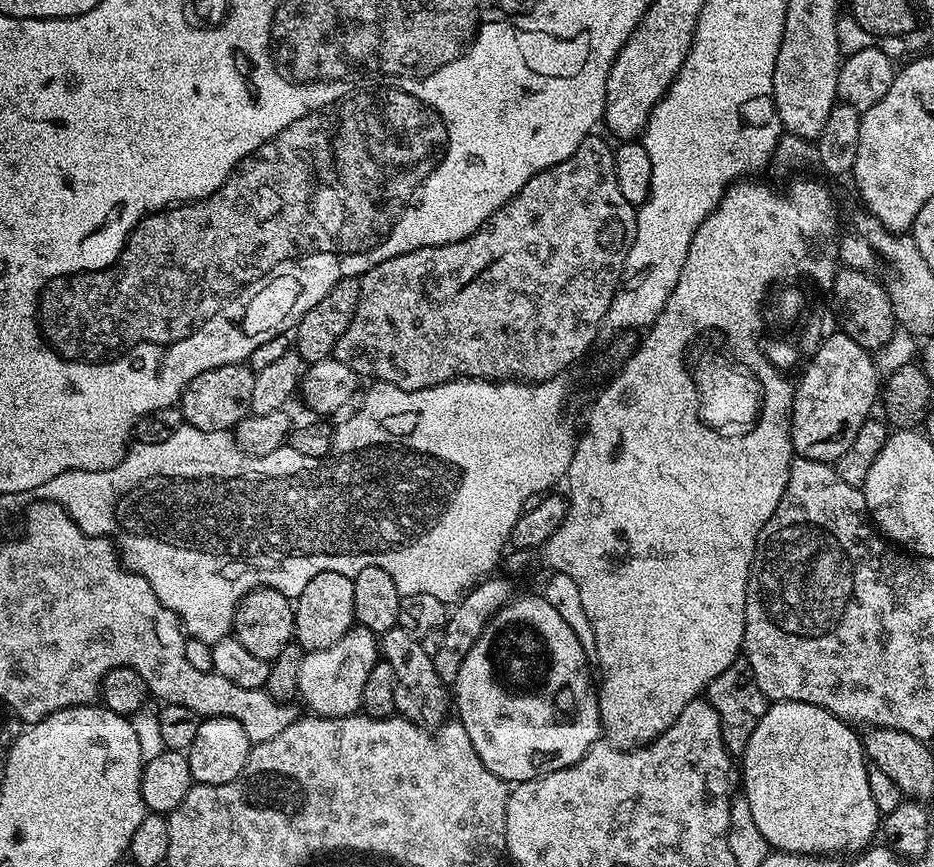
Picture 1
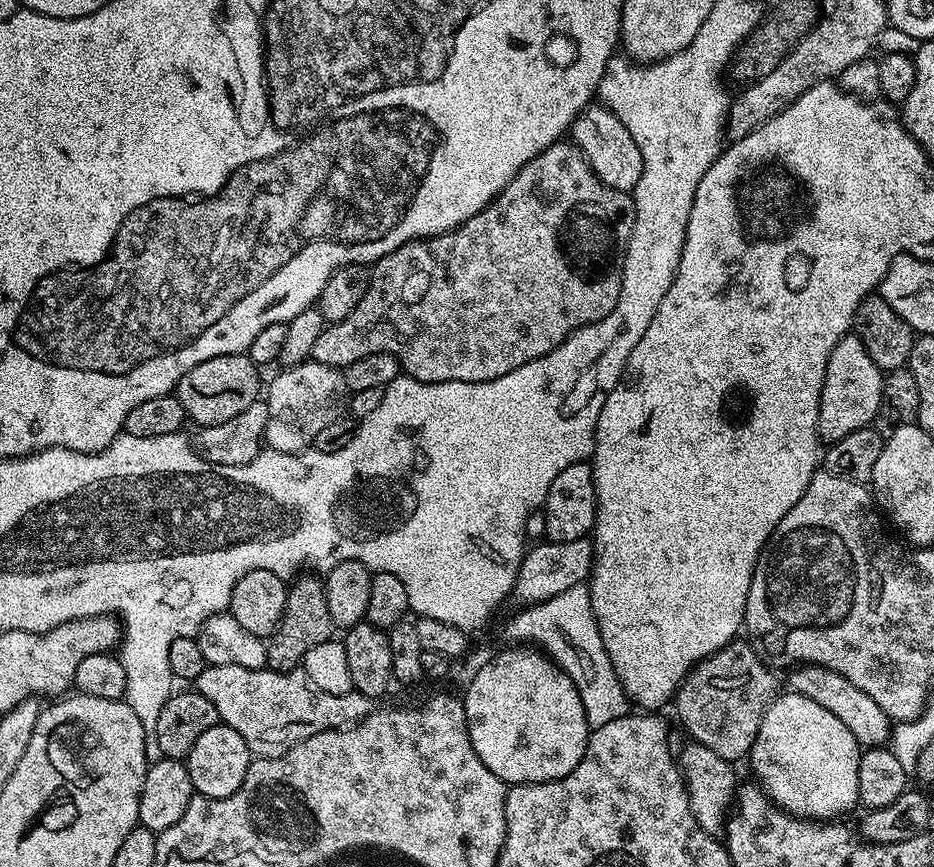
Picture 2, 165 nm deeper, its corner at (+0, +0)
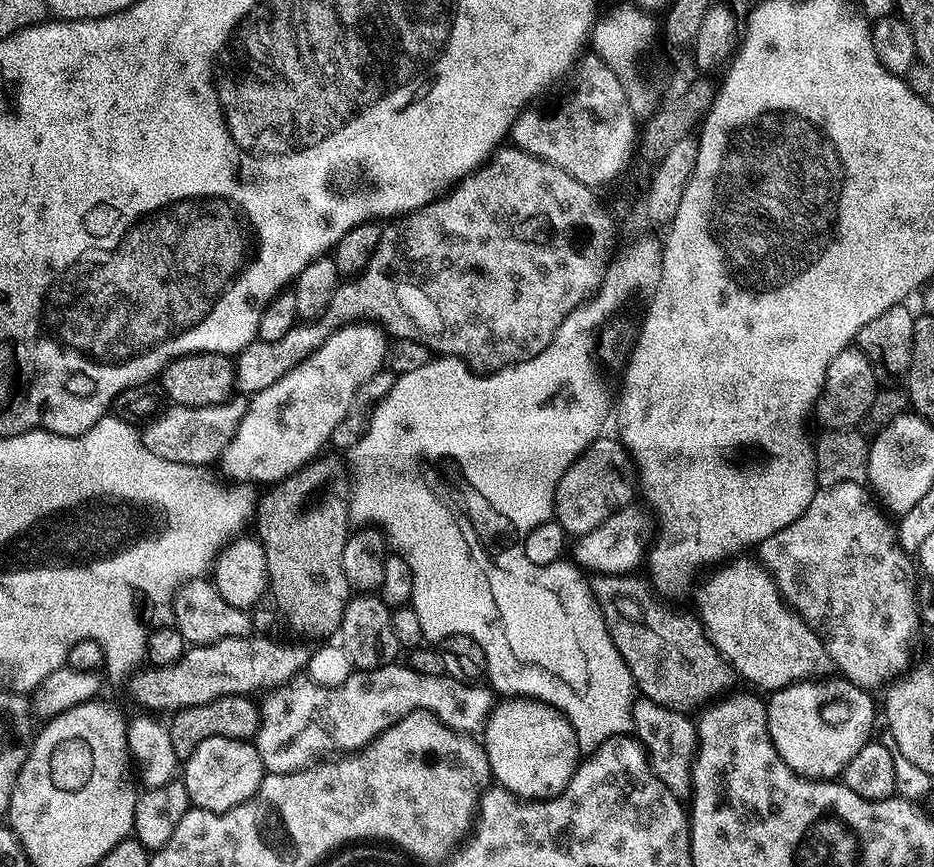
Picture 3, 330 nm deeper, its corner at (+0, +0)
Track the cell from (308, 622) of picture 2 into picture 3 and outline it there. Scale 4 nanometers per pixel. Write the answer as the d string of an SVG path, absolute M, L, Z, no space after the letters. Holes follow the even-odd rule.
M317 458L316 468L308 464L308 472L304 472L304 476L297 472L296 480L287 476L284 488L271 485L265 491L268 493L259 497L254 509L255 535L266 554L270 600L272 596L289 630L305 636L300 637L305 641L324 642L327 636L335 637L350 599L346 574L342 570L342 550L350 535L348 508L340 508L340 524L332 524L328 516L324 516L324 524L316 524L320 516L306 511L306 505L321 495L325 487L323 484L340 471L342 464L339 459L332 464L324 464Z

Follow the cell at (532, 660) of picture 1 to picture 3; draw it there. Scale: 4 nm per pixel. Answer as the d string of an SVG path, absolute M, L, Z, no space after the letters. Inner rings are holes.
M504 698L493 707L482 729L484 752L492 767L493 781L507 792L514 793L522 800L549 800L562 790L574 778L576 767L580 765L582 753L576 741L576 731L568 718L554 706L545 704L542 700L531 698Z

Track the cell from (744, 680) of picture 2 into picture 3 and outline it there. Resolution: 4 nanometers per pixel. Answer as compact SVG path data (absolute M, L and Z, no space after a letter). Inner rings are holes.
M636 574L593 575L590 583L604 615L606 630L610 630L610 638L618 646L618 654L626 662L639 695L658 702L658 706L685 714L727 697L738 677L724 655L713 646L704 625L695 615L683 616L659 604L662 602L657 595L638 577Z

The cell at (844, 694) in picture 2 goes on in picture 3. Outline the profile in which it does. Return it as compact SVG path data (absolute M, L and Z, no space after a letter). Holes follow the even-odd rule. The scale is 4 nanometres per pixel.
M736 558L717 567L696 598L695 611L713 646L724 655L741 681L749 680L753 689L765 688L768 694L792 684L803 684L813 678L831 677L834 665L826 646L820 641L820 635L785 604L772 577L763 567L755 559L744 559L748 558Z

